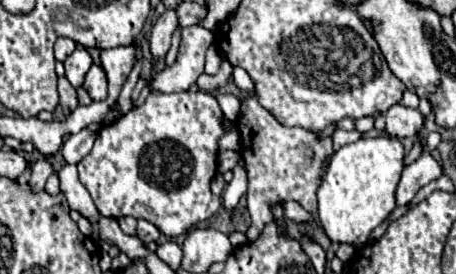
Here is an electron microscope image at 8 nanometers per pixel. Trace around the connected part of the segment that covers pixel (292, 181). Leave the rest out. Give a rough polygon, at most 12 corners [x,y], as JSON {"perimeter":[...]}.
{"perimeter":[[255,97],[237,121],[249,175],[246,232],[269,205],[315,191],[331,139],[283,127]]}

